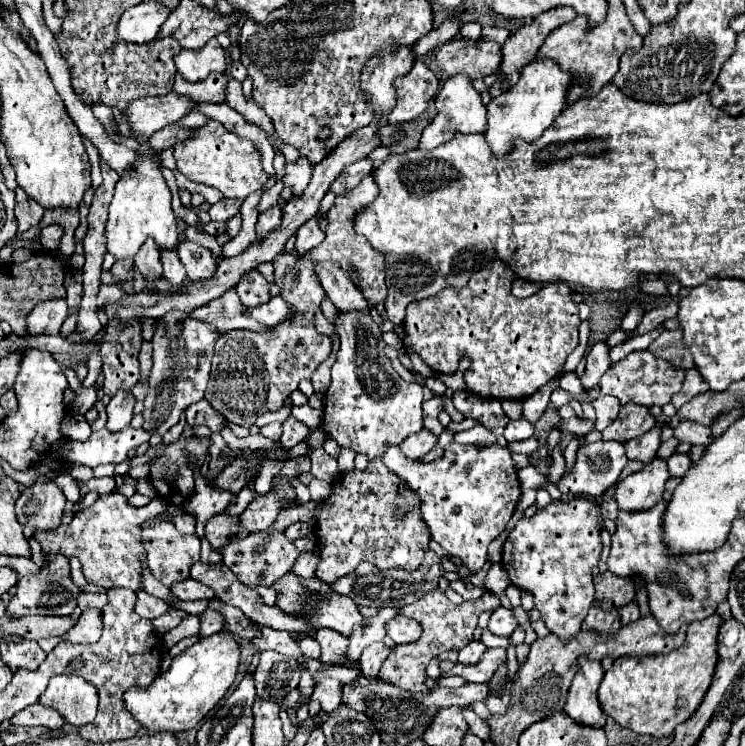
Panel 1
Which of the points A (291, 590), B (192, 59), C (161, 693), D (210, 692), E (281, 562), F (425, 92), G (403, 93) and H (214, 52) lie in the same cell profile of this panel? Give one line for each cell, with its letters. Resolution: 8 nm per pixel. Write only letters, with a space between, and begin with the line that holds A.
A
B H
C D
E
F G

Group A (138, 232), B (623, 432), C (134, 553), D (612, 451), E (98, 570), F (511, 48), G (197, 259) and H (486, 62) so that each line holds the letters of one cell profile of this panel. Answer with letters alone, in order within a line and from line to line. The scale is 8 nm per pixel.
A
B
C E
D
F
G
H

